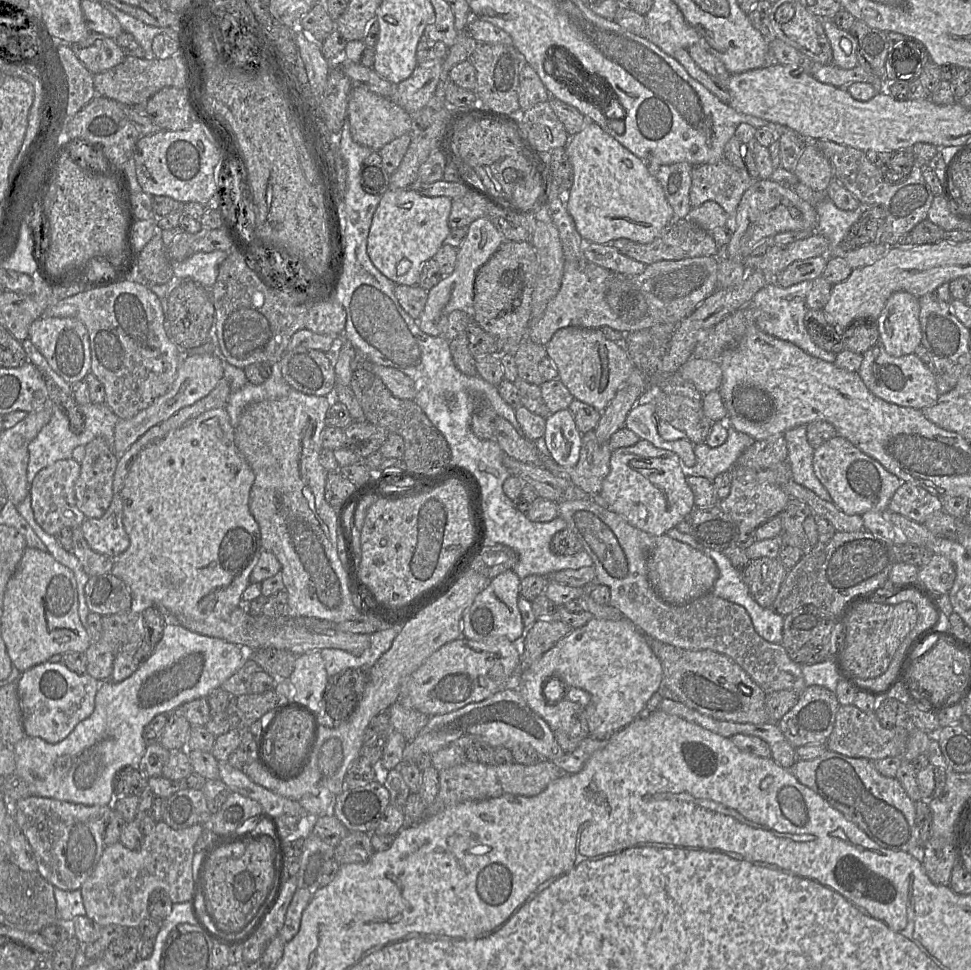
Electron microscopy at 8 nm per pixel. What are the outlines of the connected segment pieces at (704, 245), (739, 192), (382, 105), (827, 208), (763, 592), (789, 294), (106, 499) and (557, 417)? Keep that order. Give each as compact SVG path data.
M673 220L663 232L651 243L641 244L625 238L613 240L606 244L615 247L622 254L650 265L662 260L681 260L686 258L717 255L720 250L711 232L686 220Z
M726 161L694 166L690 203L693 208L707 201L719 204L734 223L743 194L755 182L749 174Z
M353 85L348 100L347 119L352 139L362 146L379 151L386 144L414 129L413 117L391 99Z
M827 196L815 206L818 216L816 232L827 239L829 250L842 242L851 227L860 219L867 208L868 206L862 206L861 204L855 210L841 210Z
M762 557L750 560L741 575L753 599L760 606L770 608L788 571L777 558Z
M805 280L790 287L782 287L775 281L769 281L761 288L749 303L755 310L755 324L764 333L775 338L788 341L807 354L833 363L836 354L819 348L810 338L804 322L804 317L808 312L806 306L806 296L812 287L812 281Z
M95 438L85 446L85 457L75 482L77 508L86 519L99 519L107 511L113 496L113 479L119 456L104 438Z
M569 408L546 418L544 439L551 457L561 467L572 469L577 464L582 437Z

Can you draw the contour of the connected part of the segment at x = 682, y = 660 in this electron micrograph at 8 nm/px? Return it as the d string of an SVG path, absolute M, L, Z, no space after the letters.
M647 637L648 643L663 668L663 690L671 691L681 702L714 719L739 723L767 724L770 718L766 710L766 692L729 656L712 650L691 651L675 647Z

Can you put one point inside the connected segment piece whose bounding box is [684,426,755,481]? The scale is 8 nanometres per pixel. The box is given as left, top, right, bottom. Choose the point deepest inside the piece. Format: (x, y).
(710, 462)

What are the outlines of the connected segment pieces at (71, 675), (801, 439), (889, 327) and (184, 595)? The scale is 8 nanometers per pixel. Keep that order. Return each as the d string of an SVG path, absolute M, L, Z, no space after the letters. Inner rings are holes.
M47 661L23 672L18 683L18 697L26 736L38 737L50 744L57 744L64 740L79 722L88 718L94 711L99 684L100 681L87 673L77 674L69 670L63 663Z
M800 425L784 433L788 451L787 463L791 470L791 478L822 500L831 501L829 493L814 473L812 464L814 449L808 443L806 430L806 425Z
M908 292L893 293L876 320L879 341L892 357L914 354L921 345L919 300Z
M225 407L208 410L165 438L144 448L132 465L120 491L122 523L129 538L128 548L113 558L111 573L120 578L129 589L137 607L157 607L170 615L184 616L195 620L226 620L242 603L242 593L250 584L249 577L262 551L259 525L249 510L250 490L255 475L234 440L234 427L230 424Z

